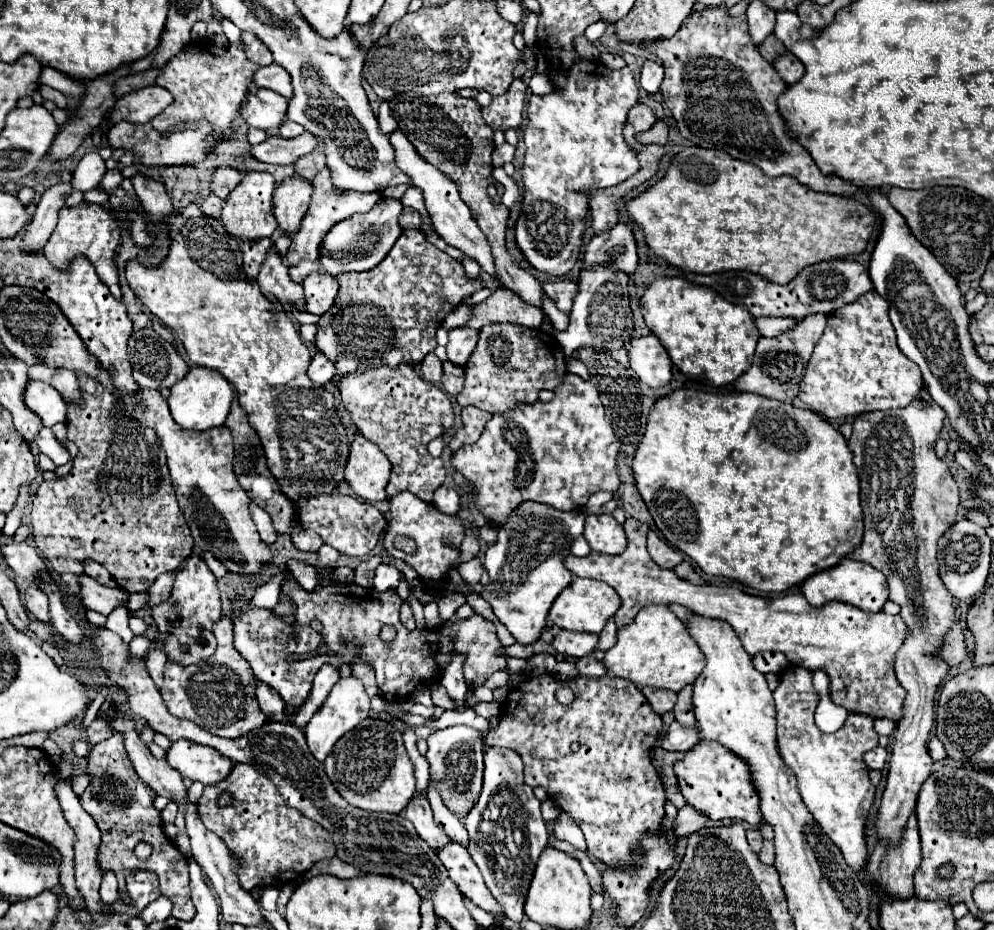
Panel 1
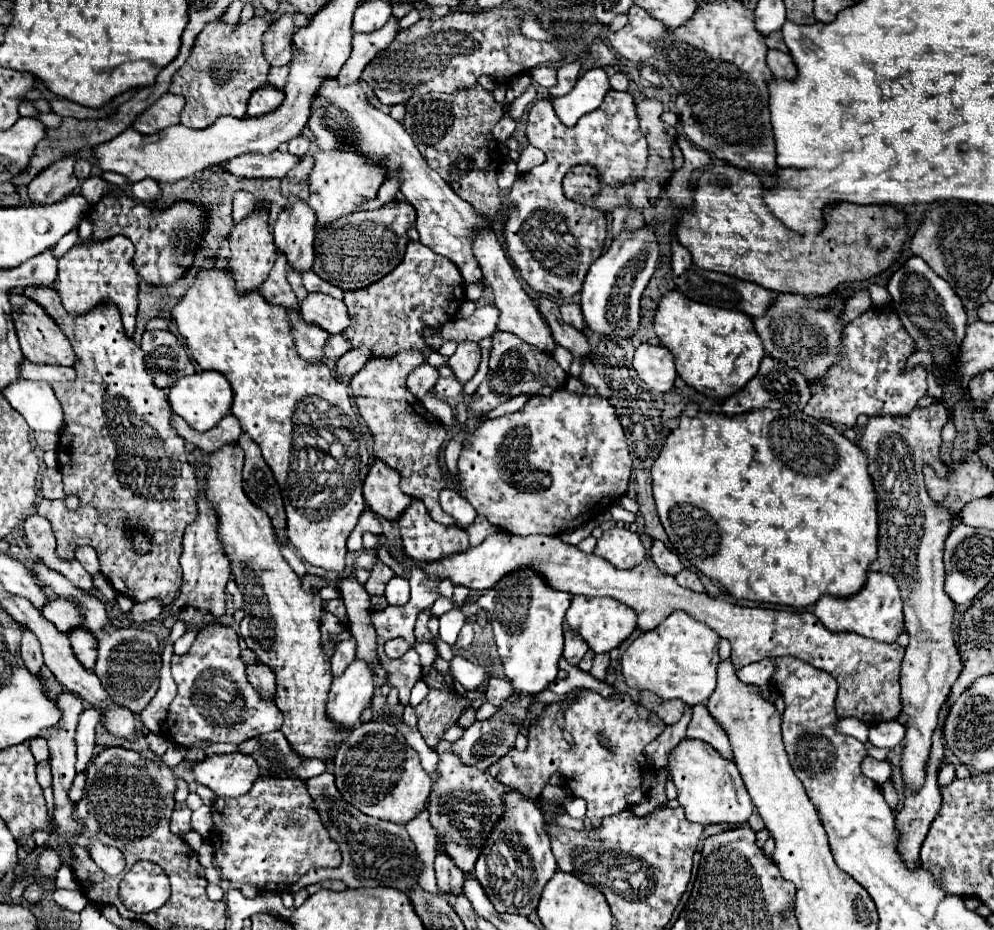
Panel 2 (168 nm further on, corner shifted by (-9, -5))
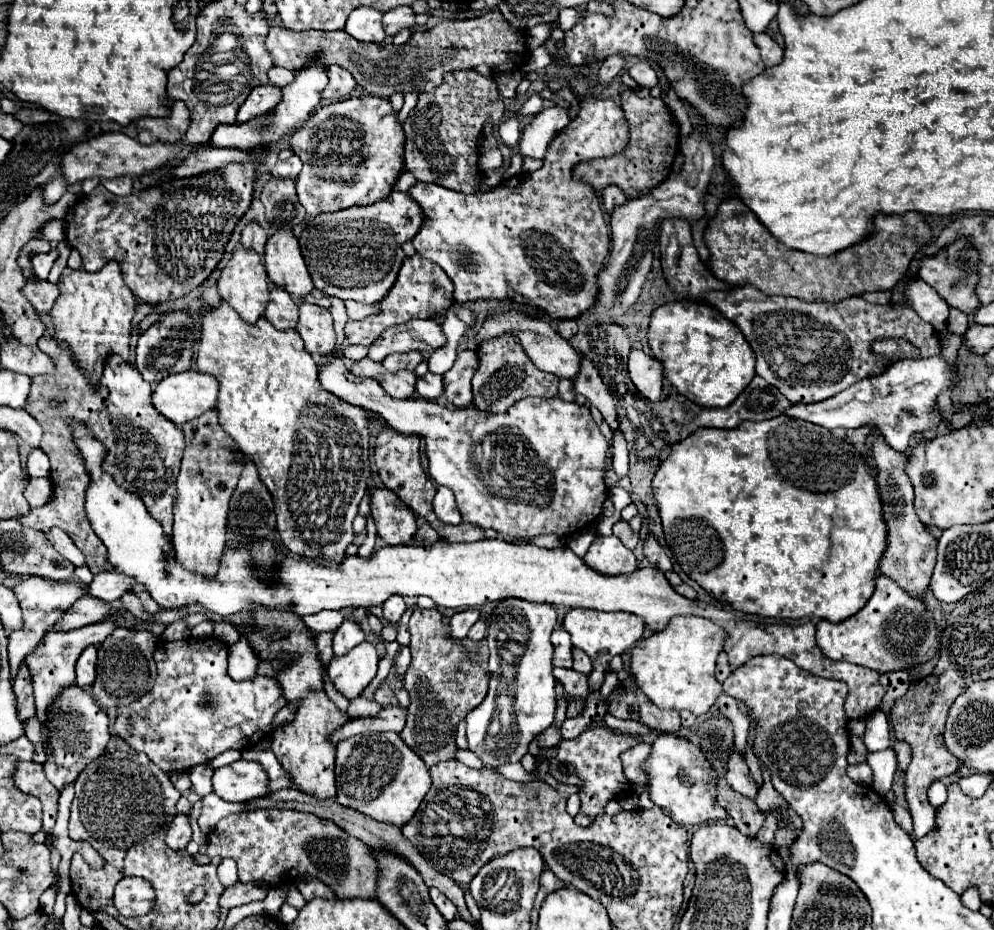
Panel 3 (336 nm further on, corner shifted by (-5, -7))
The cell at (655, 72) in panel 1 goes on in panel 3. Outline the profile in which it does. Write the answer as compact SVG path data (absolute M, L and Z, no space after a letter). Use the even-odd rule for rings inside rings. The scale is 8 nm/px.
M638 61L638 63L634 63L630 69L628 69L628 73L630 73L630 77L636 81L636 83L640 83L642 87L654 87L654 85L658 85L658 77L656 77L656 69L650 65L650 63L646 63L646 61Z

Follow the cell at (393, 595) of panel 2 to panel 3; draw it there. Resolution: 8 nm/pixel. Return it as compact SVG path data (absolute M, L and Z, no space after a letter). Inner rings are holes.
M392 595L392 597L384 603L384 617L386 617L390 623L398 623L404 611L406 611L406 603L404 603L404 599L398 597L398 595Z

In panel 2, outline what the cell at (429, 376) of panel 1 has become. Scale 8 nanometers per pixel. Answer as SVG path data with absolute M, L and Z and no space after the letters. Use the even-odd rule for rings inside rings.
M424 363L416 371L410 373L410 377L408 377L408 389L418 399L422 399L436 385L436 379L438 379L438 369L432 367L432 365L428 365L428 363Z

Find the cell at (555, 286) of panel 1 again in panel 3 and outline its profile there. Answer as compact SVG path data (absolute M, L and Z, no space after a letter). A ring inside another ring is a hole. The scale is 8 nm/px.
M560 321L558 323L558 335L564 337L566 341L570 341L574 335L576 335L578 327L576 327L576 321Z

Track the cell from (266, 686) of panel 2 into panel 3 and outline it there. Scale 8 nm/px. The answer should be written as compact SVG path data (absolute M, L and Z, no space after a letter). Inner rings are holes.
M240 637L234 645L228 645L228 675L236 681L256 677L256 655L254 649Z

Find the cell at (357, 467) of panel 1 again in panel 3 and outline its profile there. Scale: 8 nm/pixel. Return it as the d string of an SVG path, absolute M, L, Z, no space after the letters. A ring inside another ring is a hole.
M376 489L372 493L372 517L378 535L388 545L406 545L416 535L414 513L390 489Z

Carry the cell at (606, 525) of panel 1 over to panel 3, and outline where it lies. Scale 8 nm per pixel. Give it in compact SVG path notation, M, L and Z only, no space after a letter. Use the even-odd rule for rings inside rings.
M598 535L584 555L584 563L602 575L626 575L636 569L634 553L626 549L616 535Z

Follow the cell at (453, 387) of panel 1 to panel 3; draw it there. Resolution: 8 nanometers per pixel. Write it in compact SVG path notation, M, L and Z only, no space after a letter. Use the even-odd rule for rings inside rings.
M426 373L416 381L416 393L424 399L438 399L444 393L442 377L434 373Z

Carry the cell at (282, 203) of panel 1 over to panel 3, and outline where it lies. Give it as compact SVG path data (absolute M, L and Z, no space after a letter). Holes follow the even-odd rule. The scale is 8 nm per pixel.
M284 229L268 239L264 265L270 283L284 289L294 301L302 301L314 291L298 239L292 231Z

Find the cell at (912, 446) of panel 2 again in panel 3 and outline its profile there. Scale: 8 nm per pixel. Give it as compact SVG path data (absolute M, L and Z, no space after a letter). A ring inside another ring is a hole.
M874 429L876 441L872 445L872 459L878 469L878 489L882 497L884 507L884 519L888 525L888 549L880 561L880 573L894 579L902 589L906 589L910 595L920 597L928 589L932 569L936 563L936 539L934 535L918 521L918 515L914 511L914 489L910 485L908 475L904 473L904 465L908 457L904 453L894 451L884 437Z

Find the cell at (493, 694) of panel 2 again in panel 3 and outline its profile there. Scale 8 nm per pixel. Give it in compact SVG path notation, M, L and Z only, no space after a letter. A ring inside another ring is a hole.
M414 609L410 617L410 653L412 661L404 675L404 689L410 693L406 727L400 733L404 743L430 767L438 761L456 757L458 721L480 705L488 691L488 675L466 657L466 649L452 637L448 625L442 623L438 609Z

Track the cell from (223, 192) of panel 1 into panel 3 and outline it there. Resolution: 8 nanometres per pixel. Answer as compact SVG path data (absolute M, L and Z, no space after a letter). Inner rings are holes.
M248 223L244 233L242 233L242 245L246 245L248 249L254 249L256 253L264 253L264 245L266 245L266 231L258 225L258 223Z

